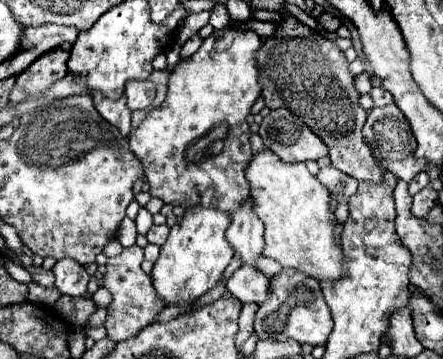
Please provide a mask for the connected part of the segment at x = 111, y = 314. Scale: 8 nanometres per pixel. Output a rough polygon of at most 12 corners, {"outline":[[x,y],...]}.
{"outline":[[133,245],[108,259],[107,337],[117,343],[167,307]]}

